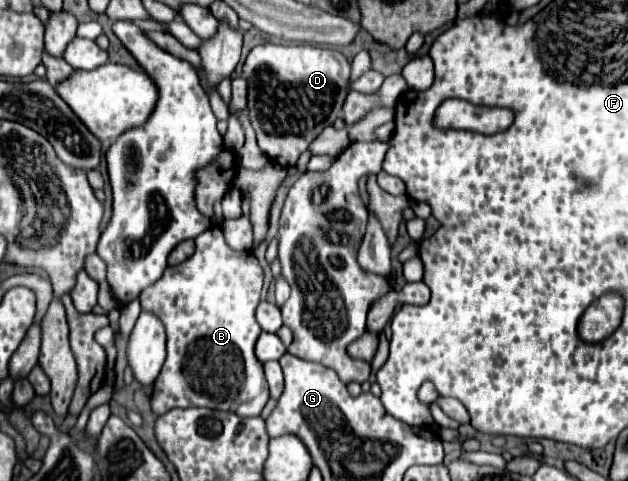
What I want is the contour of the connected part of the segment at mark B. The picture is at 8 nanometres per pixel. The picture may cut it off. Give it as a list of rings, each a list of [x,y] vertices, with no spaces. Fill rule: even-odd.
[[[210,226],[196,238],[196,252],[178,266],[168,266],[158,282],[142,290],[140,304],[160,316],[168,334],[168,356],[160,376],[154,382],[152,410],[164,414],[172,408],[204,406],[234,412],[242,418],[258,416],[268,402],[268,386],[262,370],[262,362],[254,354],[254,344],[262,334],[254,314],[262,294],[262,266],[258,258],[246,250],[234,250],[226,244],[222,228]]]

